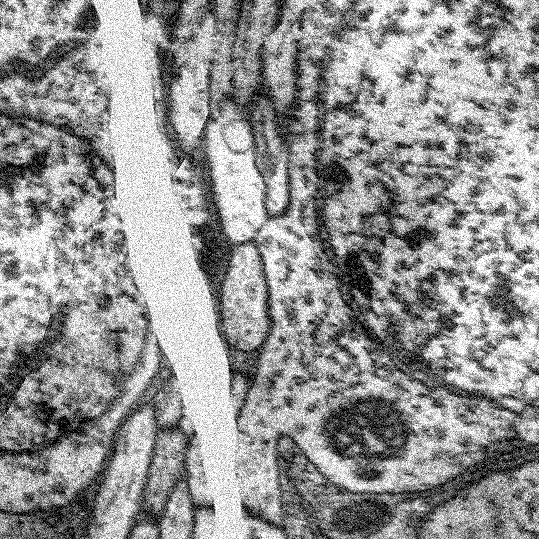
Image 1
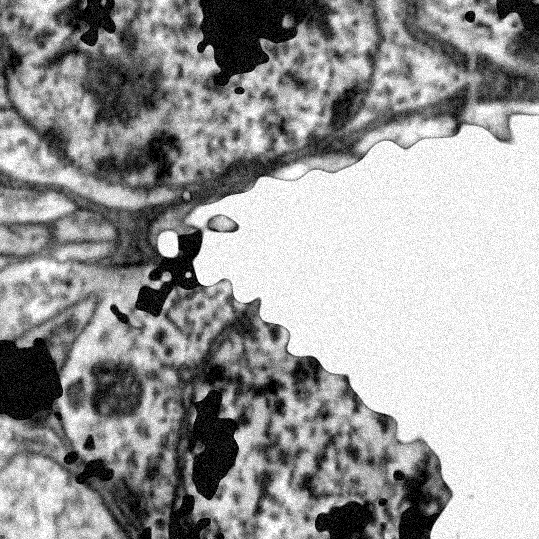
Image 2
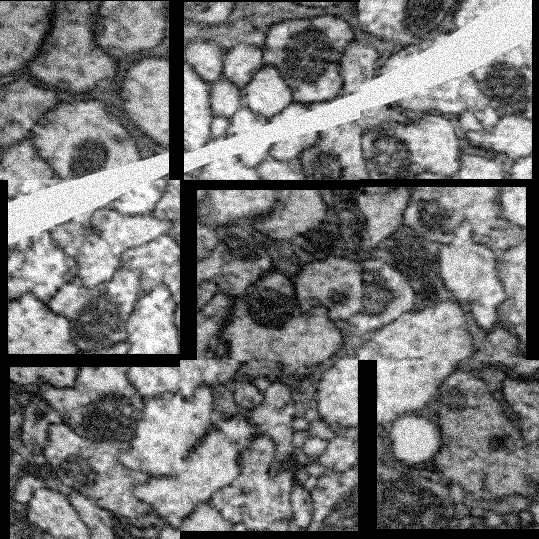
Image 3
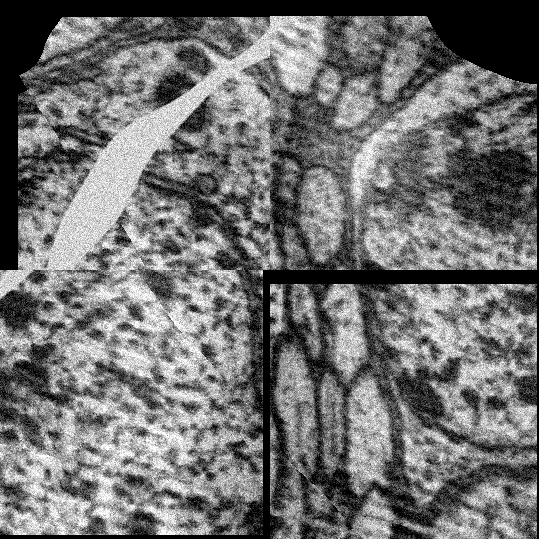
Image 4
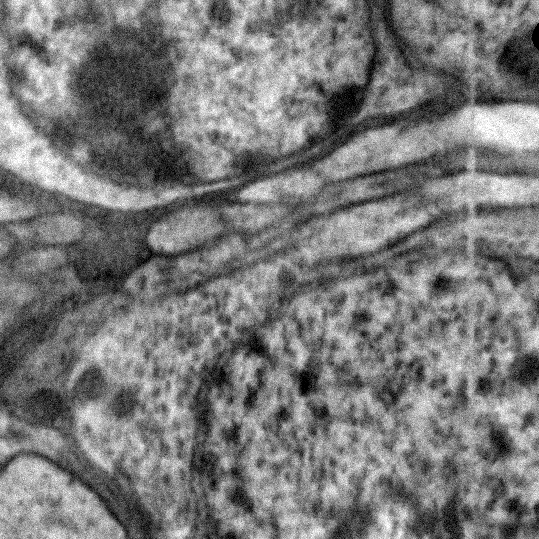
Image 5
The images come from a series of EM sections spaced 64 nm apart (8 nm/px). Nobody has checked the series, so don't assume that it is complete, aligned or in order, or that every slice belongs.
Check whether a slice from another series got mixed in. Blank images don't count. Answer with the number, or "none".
3

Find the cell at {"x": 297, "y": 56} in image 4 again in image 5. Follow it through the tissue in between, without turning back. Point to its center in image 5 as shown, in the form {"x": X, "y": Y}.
{"x": 3, "y": 298}

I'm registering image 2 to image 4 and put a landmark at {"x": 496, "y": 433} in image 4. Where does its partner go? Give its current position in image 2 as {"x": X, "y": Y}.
{"x": 361, "y": 28}

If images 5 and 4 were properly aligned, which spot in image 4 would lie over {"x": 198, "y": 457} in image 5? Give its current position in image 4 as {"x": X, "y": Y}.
{"x": 93, "y": 149}

